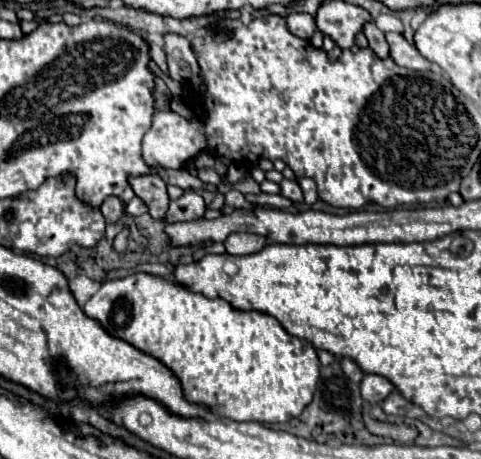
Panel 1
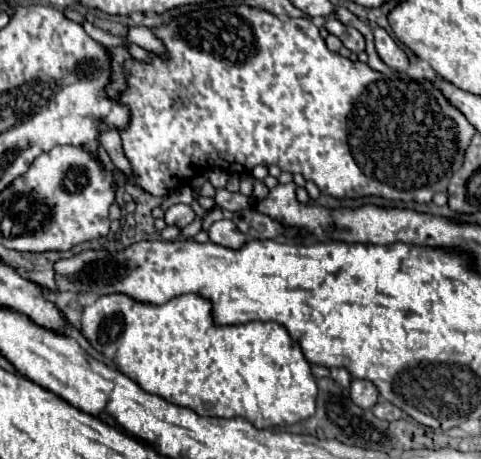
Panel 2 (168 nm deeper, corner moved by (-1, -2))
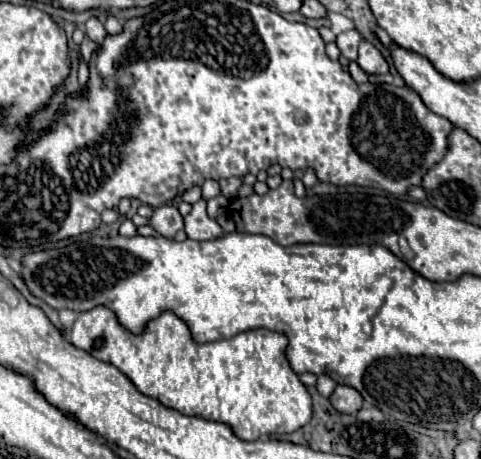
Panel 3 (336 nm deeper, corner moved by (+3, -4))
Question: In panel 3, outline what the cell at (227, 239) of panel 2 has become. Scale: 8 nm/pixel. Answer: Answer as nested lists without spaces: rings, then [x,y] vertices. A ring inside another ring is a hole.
[[[201,198],[193,204],[191,214],[185,216],[185,232],[191,240],[215,240],[223,236],[223,228],[205,212],[207,200]]]

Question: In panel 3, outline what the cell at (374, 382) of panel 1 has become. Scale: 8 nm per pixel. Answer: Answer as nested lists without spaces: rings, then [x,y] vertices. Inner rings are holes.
[[[339,384],[335,388],[335,392],[331,396],[331,402],[339,412],[345,412],[345,414],[357,414],[363,406],[361,394],[355,388],[345,386],[345,384]]]

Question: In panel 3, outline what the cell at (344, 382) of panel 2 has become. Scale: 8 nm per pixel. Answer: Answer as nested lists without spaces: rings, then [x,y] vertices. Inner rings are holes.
[[[321,374],[321,376],[317,378],[317,390],[321,392],[321,396],[331,396],[333,390],[335,390],[335,386],[337,386],[337,382],[335,382],[331,376]]]

